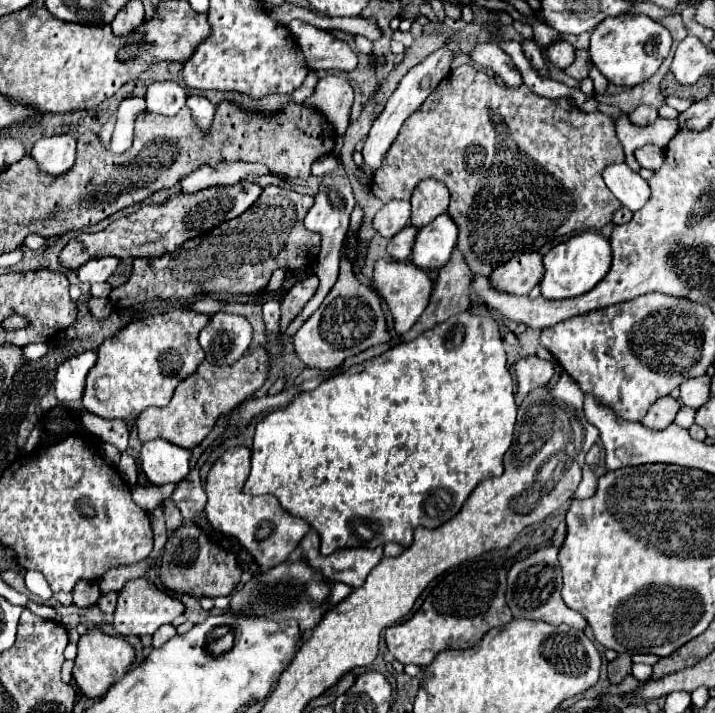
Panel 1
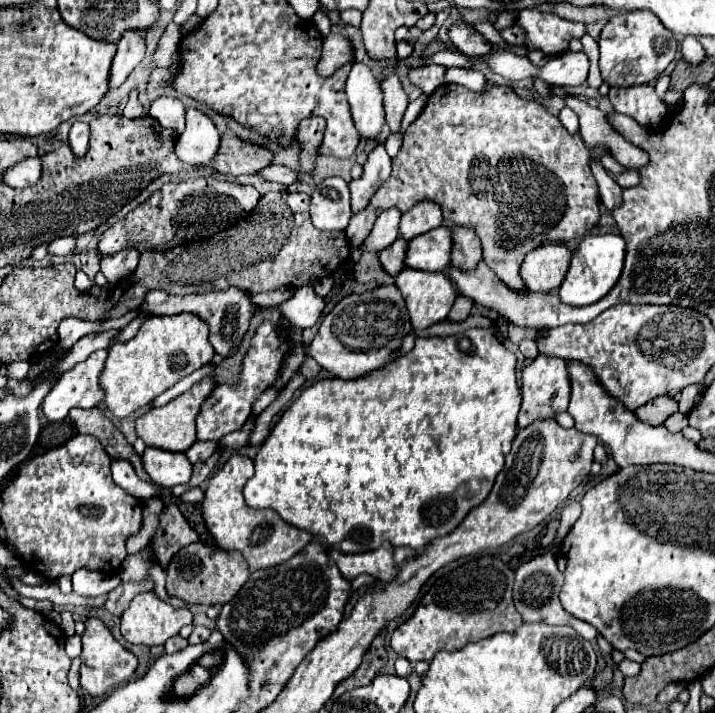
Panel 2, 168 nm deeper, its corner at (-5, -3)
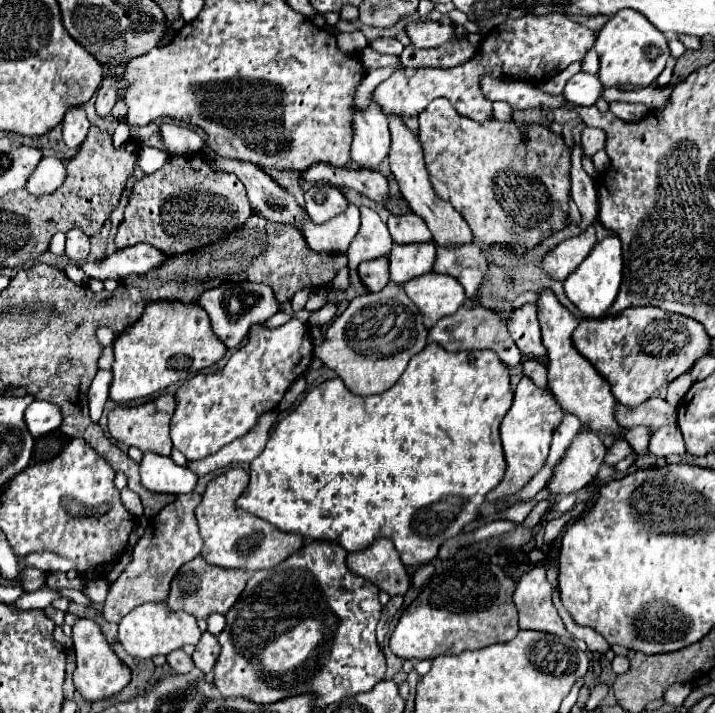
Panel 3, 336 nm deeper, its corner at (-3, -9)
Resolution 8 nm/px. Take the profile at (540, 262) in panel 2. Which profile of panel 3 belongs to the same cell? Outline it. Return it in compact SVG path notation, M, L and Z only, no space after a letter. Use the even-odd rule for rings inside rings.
M589 225L583 235L565 239L551 253L547 253L545 259L543 259L543 269L553 279L565 281L567 275L573 273L579 267L579 263L583 263L583 259L591 253L595 243L597 243L595 229Z

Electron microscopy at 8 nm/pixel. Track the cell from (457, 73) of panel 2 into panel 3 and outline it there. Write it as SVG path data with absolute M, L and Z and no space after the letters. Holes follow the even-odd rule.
M504 101L492 102L495 118L501 121L510 121L513 119L513 110L508 103Z

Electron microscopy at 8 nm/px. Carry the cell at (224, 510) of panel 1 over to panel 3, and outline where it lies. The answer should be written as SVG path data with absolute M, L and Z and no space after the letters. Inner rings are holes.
M233 467L227 473L217 475L207 485L203 493L203 501L195 509L199 533L205 541L201 555L211 565L225 567L225 569L245 569L245 571L271 569L303 547L301 535L279 531L271 523L251 513L239 511L235 507L235 501L245 491L247 483L249 483L249 473L241 467Z

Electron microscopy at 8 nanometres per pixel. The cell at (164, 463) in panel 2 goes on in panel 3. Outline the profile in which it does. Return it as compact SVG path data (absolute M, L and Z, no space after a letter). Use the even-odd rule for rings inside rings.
M145 453L139 465L141 485L153 493L191 493L197 485L197 475L187 467L173 463L171 457Z

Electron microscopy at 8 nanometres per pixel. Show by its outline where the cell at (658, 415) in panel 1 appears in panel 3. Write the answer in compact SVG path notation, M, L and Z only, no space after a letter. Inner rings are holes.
M651 397L651 399L647 399L647 403L641 403L639 407L623 407L621 403L617 403L615 419L619 419L621 427L645 425L651 429L659 429L663 425L673 425L677 421L675 407L671 407L661 397Z

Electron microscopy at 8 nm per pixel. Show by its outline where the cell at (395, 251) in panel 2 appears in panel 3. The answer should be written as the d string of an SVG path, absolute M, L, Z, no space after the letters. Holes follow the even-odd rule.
M387 257L365 261L357 267L357 271L359 271L361 283L365 285L365 289L369 293L381 291L389 281L389 261L387 261Z

